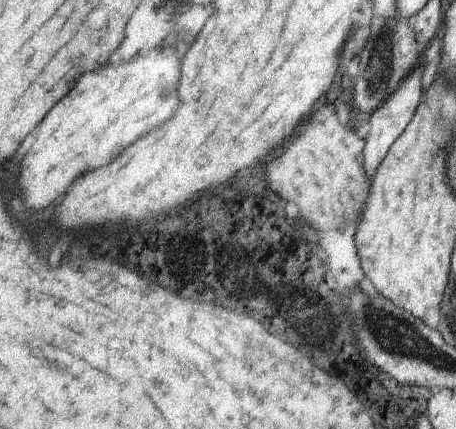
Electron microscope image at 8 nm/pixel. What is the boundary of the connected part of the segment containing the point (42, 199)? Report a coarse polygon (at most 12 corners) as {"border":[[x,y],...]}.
{"border":[[177,48],[85,75],[39,127],[19,191],[63,197],[179,107]]}

